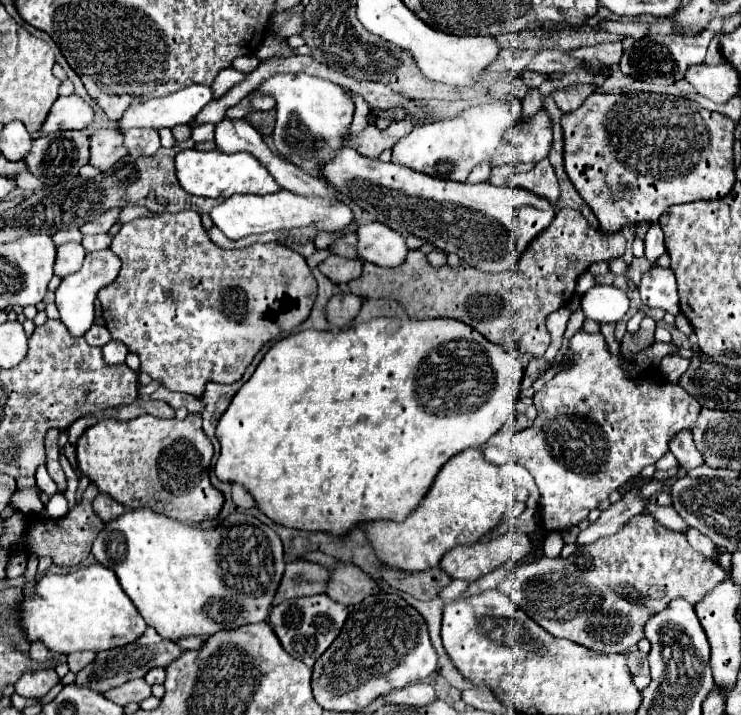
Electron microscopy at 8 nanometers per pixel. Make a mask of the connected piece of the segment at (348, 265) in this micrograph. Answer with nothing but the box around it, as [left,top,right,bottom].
[319,255,363,283]

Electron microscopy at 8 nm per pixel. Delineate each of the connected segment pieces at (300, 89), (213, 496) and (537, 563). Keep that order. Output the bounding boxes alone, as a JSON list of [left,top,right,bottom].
[[255,73,353,177],[77,413,223,523],[501,515,725,653]]

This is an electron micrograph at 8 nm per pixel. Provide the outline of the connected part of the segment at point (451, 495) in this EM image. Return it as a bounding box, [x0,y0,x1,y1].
[365,449,509,571]

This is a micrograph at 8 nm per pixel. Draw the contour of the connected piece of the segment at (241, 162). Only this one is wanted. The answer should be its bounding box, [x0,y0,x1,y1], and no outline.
[175,149,283,197]

